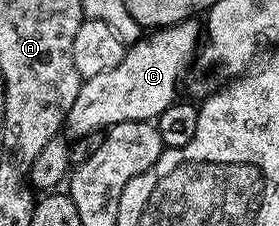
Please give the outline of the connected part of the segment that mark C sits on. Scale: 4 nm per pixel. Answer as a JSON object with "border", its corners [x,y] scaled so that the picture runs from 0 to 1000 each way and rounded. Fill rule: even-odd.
{"border":[[[695,80],[649,88],[642,106],[513,155],[455,208],[444,257],[401,292],[401,310],[373,310],[373,327],[297,354],[272,451],[258,451],[258,487],[237,509],[233,580],[276,611],[391,571],[430,540],[563,535],[566,513],[642,438],[645,376],[713,221],[731,124],[703,93]]]}

